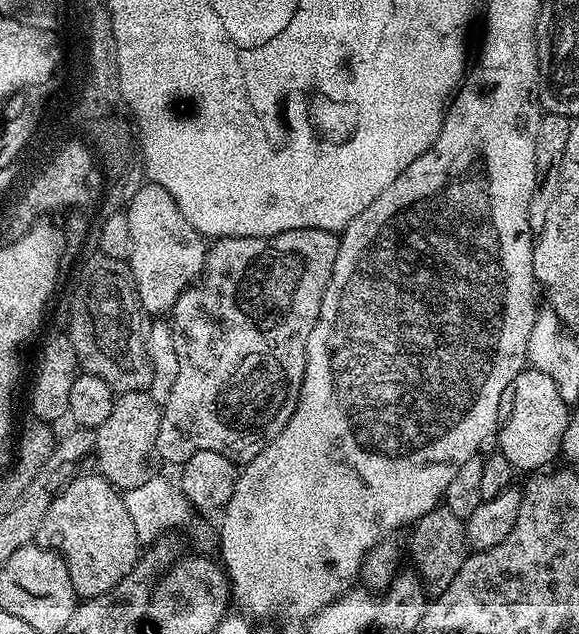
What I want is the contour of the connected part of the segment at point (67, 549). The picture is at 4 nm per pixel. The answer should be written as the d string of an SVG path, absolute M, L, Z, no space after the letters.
M99 473L84 474L67 486L68 483L53 497L40 525L38 538L43 545L56 551L63 558L70 572L70 580L76 589L77 599L97 598L110 592L114 584L118 584L125 576L131 574L141 557L142 544L136 538L134 523L130 521L130 512L126 512L121 491L111 486Z

